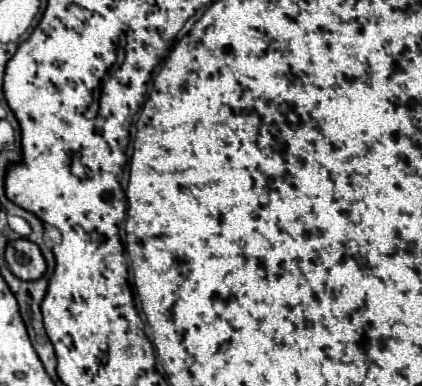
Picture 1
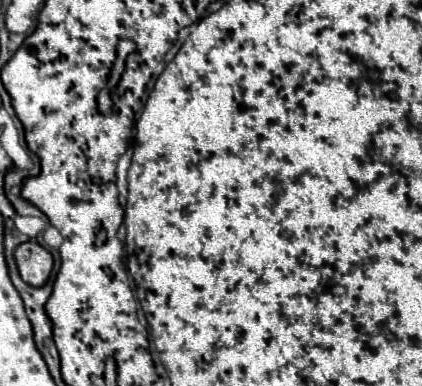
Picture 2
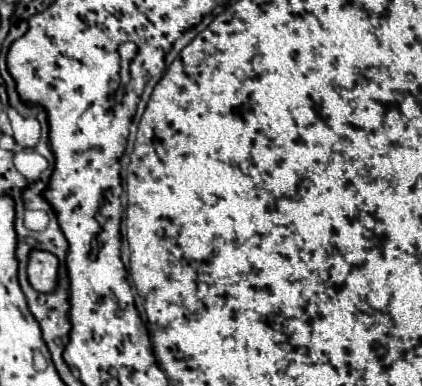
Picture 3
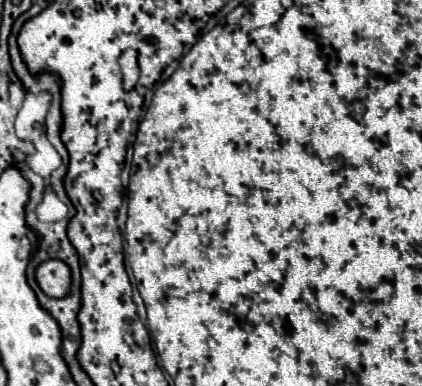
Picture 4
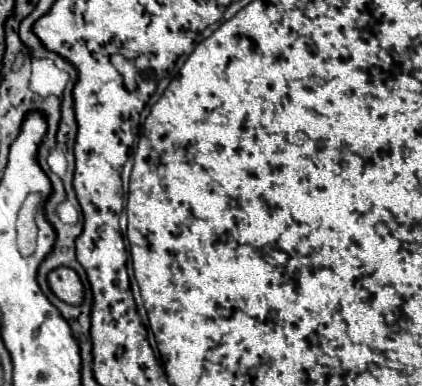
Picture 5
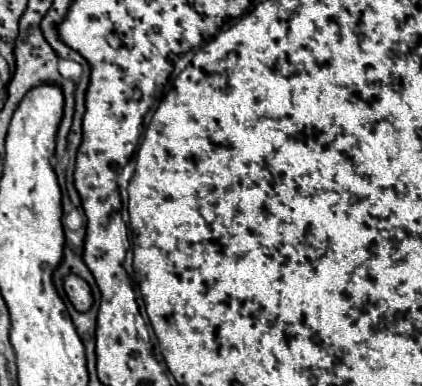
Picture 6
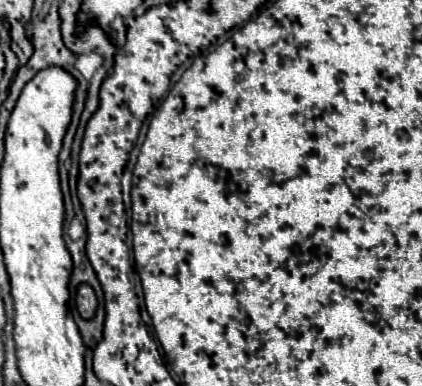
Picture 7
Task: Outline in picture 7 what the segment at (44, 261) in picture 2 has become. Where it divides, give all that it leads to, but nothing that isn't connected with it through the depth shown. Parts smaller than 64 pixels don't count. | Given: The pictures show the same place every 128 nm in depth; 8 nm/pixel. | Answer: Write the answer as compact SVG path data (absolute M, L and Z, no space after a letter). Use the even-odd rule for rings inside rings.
M82 284L76 292L76 308L78 308L78 314L84 318L84 320L90 320L96 312L96 306L98 306L98 300L96 300L96 294L90 286Z

